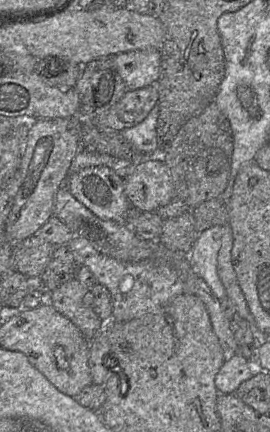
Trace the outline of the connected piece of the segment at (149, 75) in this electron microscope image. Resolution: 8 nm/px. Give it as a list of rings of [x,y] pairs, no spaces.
[[[146,49],[120,53],[113,56],[113,67],[128,91],[156,85],[161,70],[161,51]]]

